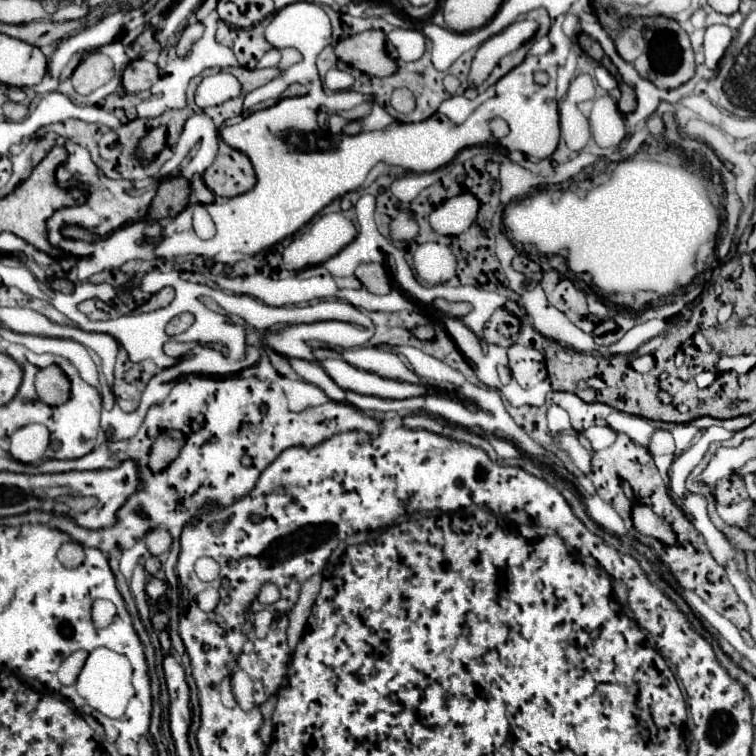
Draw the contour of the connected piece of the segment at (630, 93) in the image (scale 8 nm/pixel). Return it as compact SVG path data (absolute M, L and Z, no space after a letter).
M619 84L619 90L621 90L621 98L619 98L619 110L623 112L623 114L629 114L629 112L633 112L635 110L635 106L637 106L637 98L635 98L635 90L631 88L631 86L627 86L627 84Z

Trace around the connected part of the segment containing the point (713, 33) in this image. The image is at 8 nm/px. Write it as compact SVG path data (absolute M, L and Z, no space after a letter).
M715 24L715 26L709 26L707 28L707 34L705 34L705 66L709 70L715 70L721 56L725 54L727 46L731 44L733 40L733 32L729 30L729 26L723 26L723 24Z

